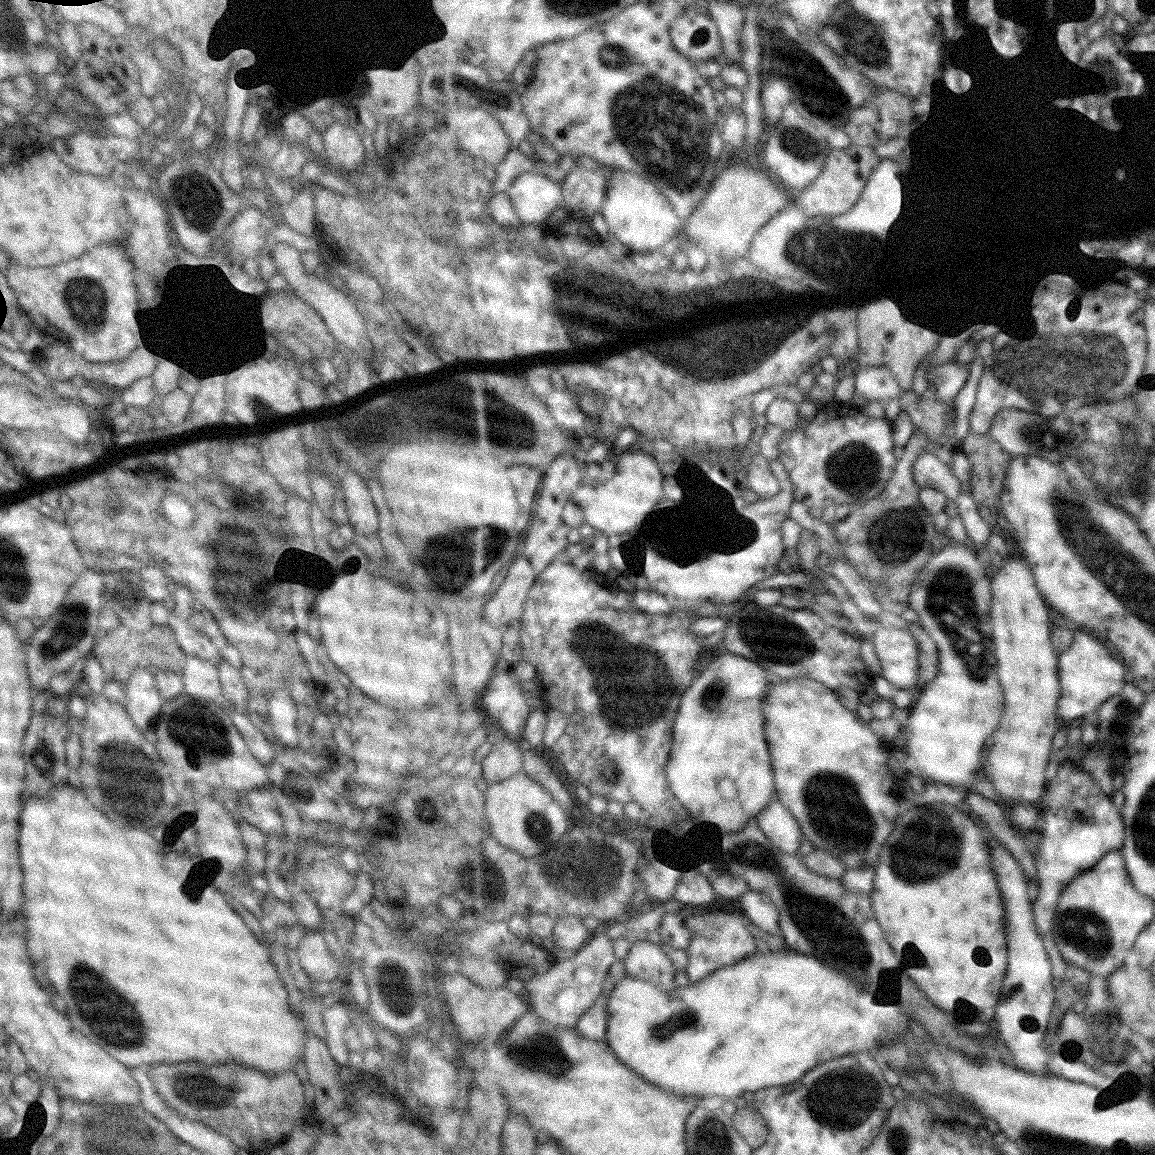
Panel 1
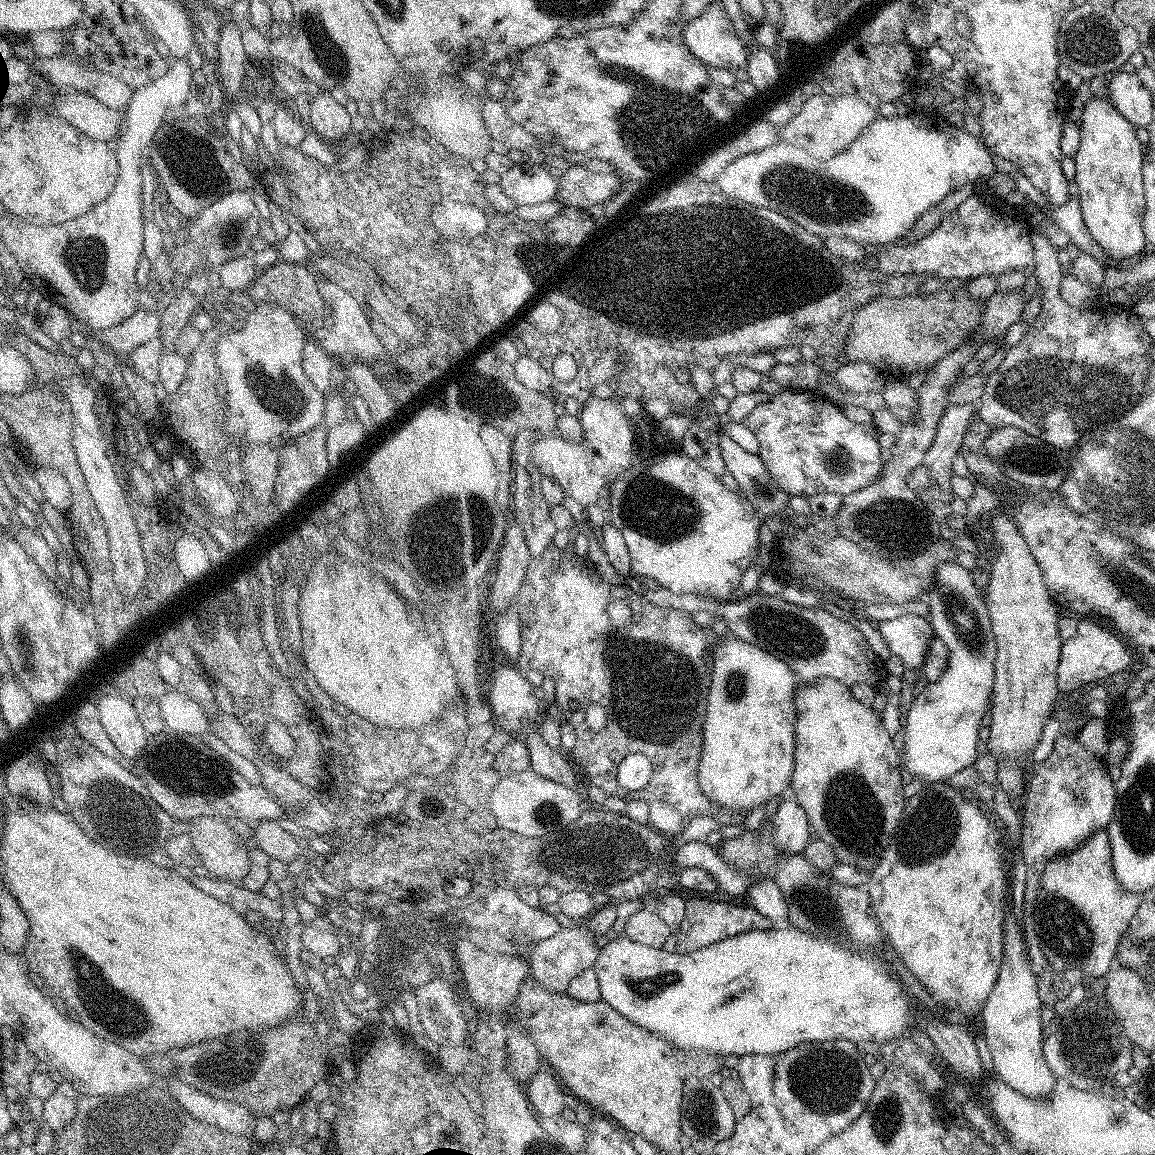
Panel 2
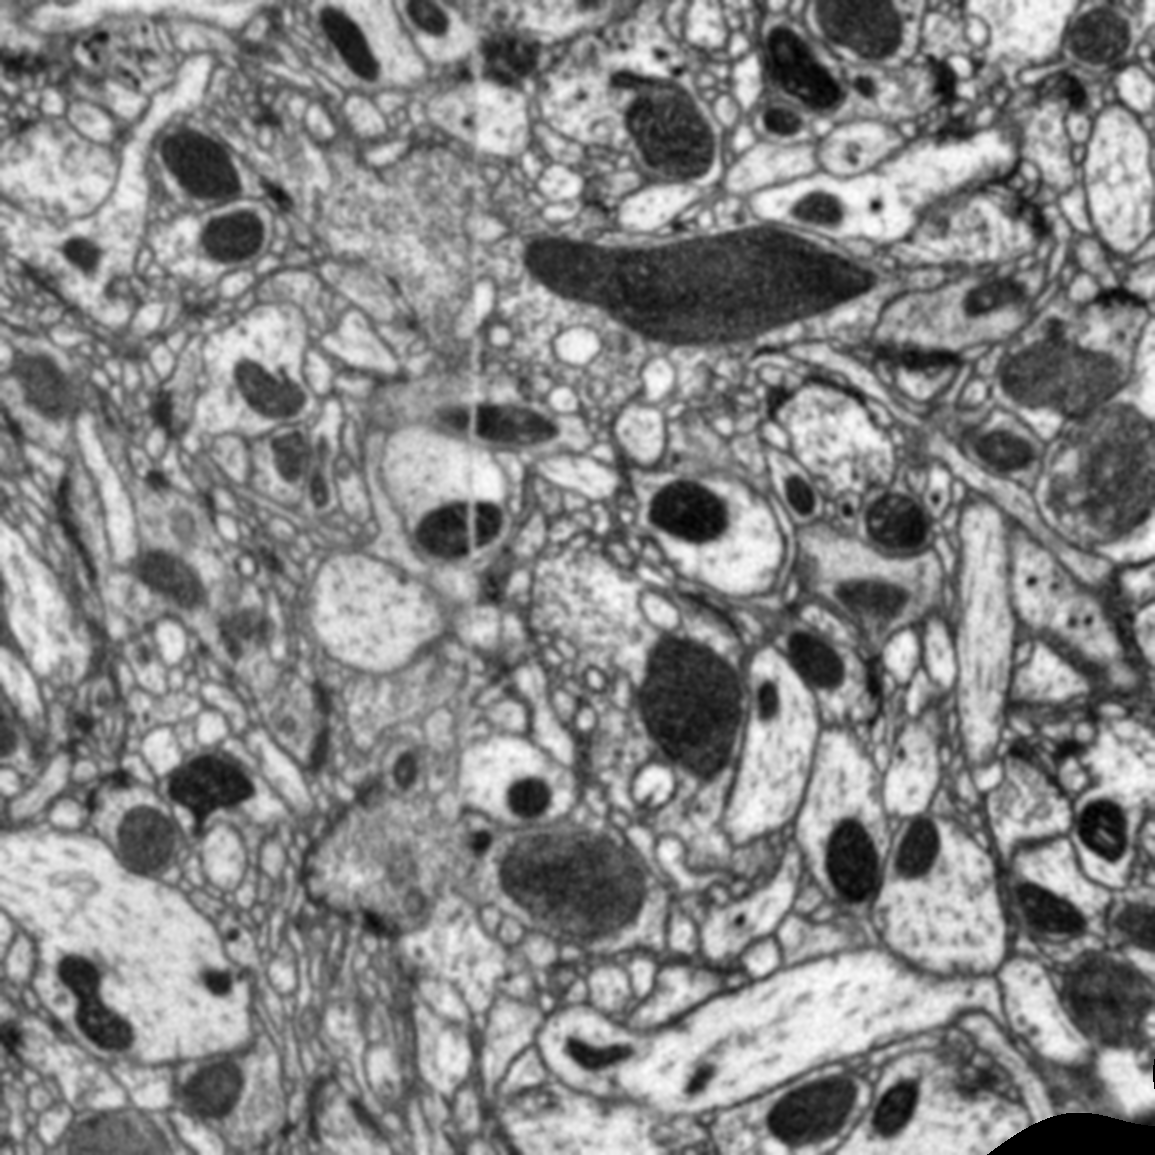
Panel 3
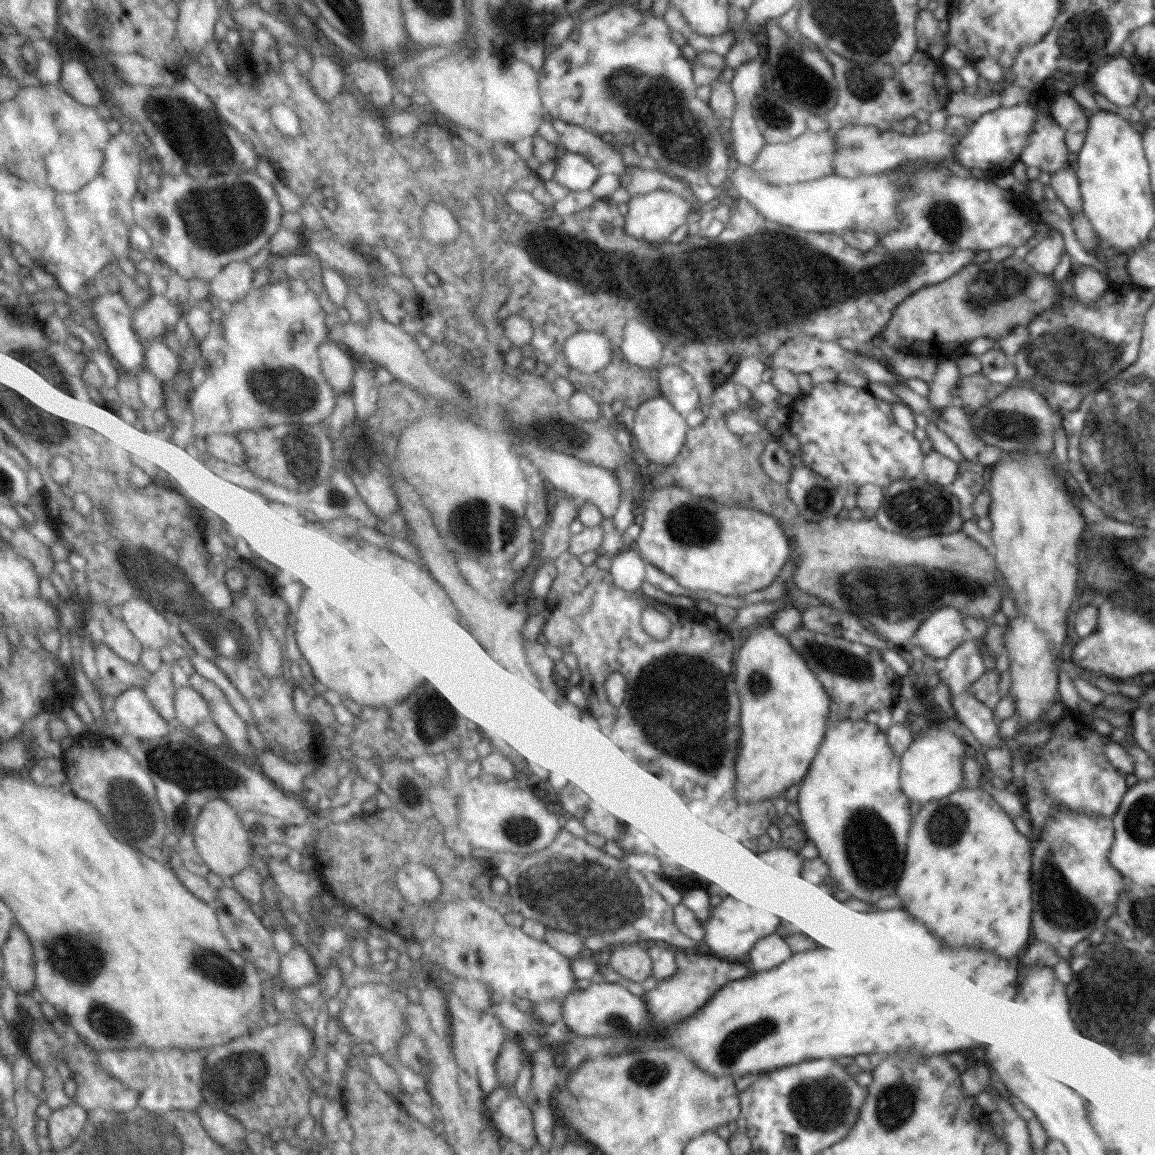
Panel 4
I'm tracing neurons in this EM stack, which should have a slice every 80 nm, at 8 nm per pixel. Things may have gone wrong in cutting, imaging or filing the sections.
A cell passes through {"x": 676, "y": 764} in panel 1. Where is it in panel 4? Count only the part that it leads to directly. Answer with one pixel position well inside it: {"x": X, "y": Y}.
{"x": 786, "y": 713}

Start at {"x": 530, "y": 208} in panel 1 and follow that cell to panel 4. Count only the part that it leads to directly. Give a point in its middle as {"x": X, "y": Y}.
{"x": 578, "y": 174}

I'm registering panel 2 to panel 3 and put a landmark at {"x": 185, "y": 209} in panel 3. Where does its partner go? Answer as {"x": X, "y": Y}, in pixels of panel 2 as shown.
{"x": 180, "y": 206}

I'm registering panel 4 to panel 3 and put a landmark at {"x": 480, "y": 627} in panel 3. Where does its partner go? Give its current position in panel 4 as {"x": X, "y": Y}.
{"x": 502, "y": 639}

